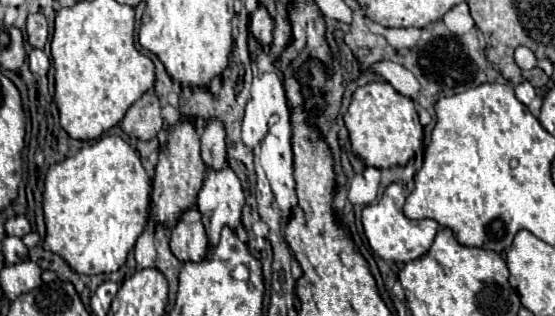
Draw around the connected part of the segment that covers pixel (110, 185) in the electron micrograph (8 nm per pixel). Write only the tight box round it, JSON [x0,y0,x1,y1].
[44,136,150,274]

